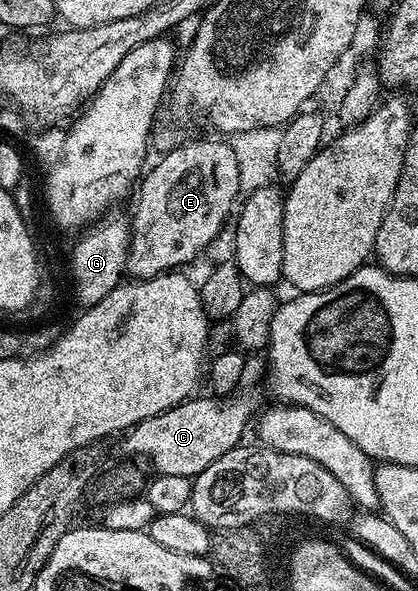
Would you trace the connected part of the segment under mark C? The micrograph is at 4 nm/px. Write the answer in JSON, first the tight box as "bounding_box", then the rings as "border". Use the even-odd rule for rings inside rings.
{"bounding_box":[123,356,266,479],"border":[[[260,356],[245,357],[240,385],[224,397],[193,396],[158,416],[142,420],[123,435],[124,450],[136,458],[145,458],[156,474],[186,476],[193,479],[214,460],[241,445],[248,421],[261,409],[260,386],[266,382],[266,362]],[[260,406],[260,407],[259,407]],[[257,409],[257,410],[256,410]],[[256,410],[256,411],[255,411]]]}

